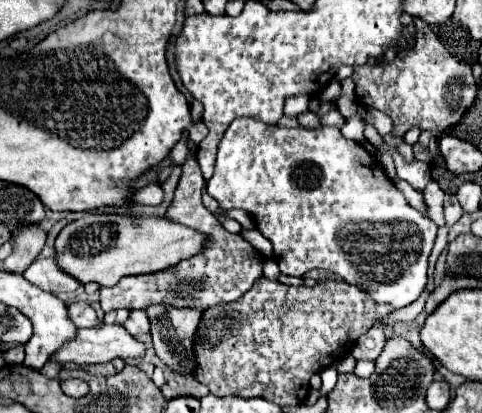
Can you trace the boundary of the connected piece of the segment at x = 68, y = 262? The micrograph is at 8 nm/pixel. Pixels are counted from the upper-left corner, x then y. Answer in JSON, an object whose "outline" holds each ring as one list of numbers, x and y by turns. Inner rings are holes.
{"outline":[[84,214,82,218,70,222,64,226,56,238,56,256,58,268,72,278,80,280,82,284,96,282,100,286,116,286,122,276,132,274,150,274,158,270,166,270,174,264,178,264,184,258,190,258,202,250,202,244,206,242,206,236,200,232,194,232,192,228,174,224,166,218,130,218,130,216,118,216,118,214]]}

